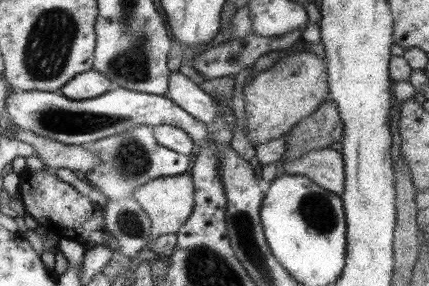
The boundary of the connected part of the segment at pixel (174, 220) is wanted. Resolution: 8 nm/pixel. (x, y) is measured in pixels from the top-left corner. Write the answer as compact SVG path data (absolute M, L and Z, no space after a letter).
M182 174L172 177L158 177L149 181L146 185L141 185L135 189L133 197L142 206L142 209L148 214L151 219L152 235L148 243L139 251L137 256L131 259L130 270L135 270L143 262L154 260L157 258L156 254L150 250L152 243L166 233L177 234L180 228L190 219L195 206L195 189L193 184L193 177L190 174Z

